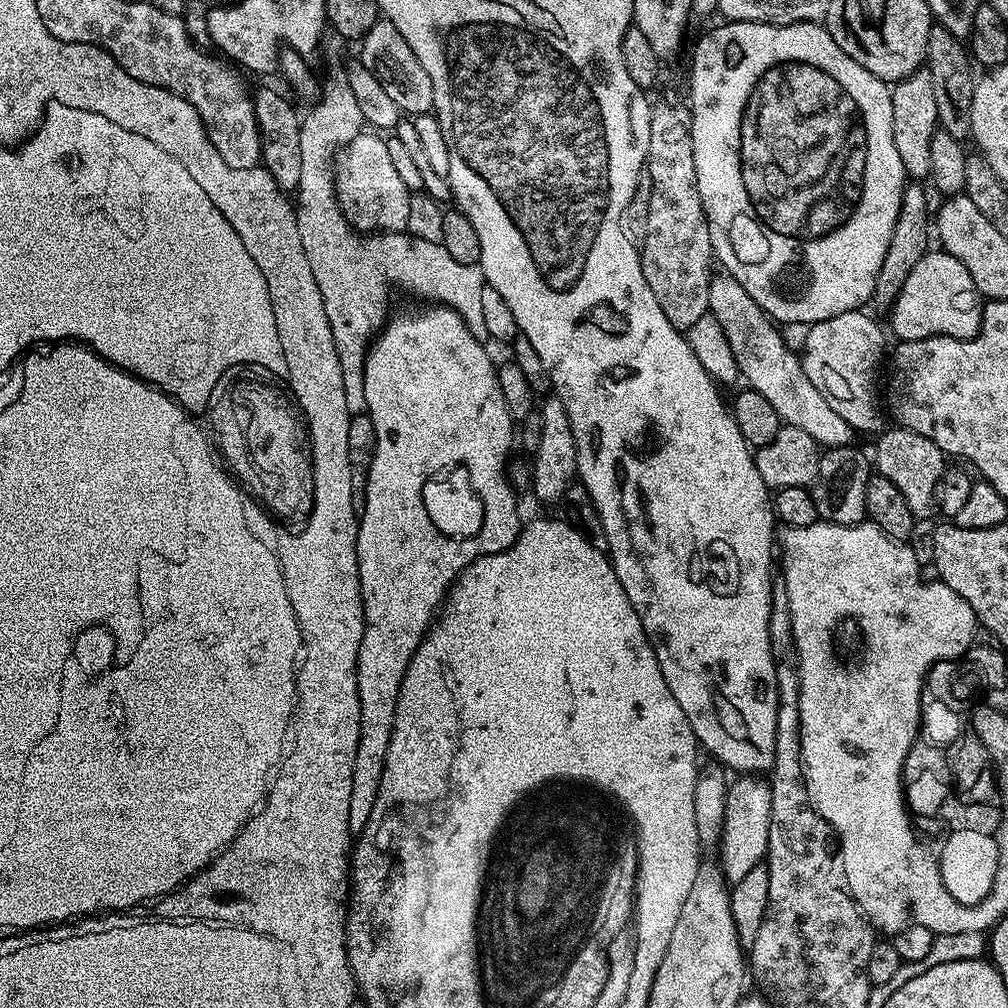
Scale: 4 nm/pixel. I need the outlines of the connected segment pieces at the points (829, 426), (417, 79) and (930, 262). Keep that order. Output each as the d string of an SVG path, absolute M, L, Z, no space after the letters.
M727 274L711 277L708 284L708 309L723 327L730 350L740 367L743 383L762 394L774 406L784 424L798 426L798 430L810 434L810 438L814 438L814 442L825 449L846 448L853 443L854 433L846 418L842 418L842 414L834 410L832 401L818 390L818 386L814 386L814 382L810 382L801 357L797 353L795 356L788 349L787 342L780 337L781 329L765 316L754 298L750 298L750 294L738 286L735 278Z
M377 19L376 24L370 26L370 30L364 35L364 39L359 41L358 48L360 48L359 63L364 64L366 70L370 70L370 74L374 74L374 78L378 78L378 82L382 82L382 90L386 90L386 95L398 105L401 113L408 115L409 112L409 117L415 118L424 112L433 111L434 86L430 82L430 74L426 74L422 62L418 62L418 57L414 54L414 50L410 50L406 38L402 38L402 34L398 34L397 28L389 20Z
M929 250L910 270L898 298L892 303L892 332L899 341L909 338L921 340L931 336L949 336L955 340L969 340L980 333L985 301L966 266L949 252Z

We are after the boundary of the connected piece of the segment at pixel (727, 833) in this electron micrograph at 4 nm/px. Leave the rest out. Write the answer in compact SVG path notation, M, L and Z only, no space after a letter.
M740 774L728 785L726 810L720 831L718 863L729 885L737 884L754 866L758 866L767 854L767 838L770 831L771 796L774 789L760 774Z

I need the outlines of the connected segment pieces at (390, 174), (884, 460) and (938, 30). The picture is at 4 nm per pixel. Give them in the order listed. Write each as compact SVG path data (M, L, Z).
M365 130L337 151L334 195L344 217L361 234L403 232L406 229L413 193L409 192L406 182L402 182L398 170L394 170L383 135Z
M892 426L892 429L890 428L891 427L881 431L879 435L875 437L875 440L877 439L876 460L874 456L875 471L881 476L890 478L890 482L894 482L894 486L898 486L898 491L902 493L902 498L906 498L906 506L910 506L912 515L915 516L917 520L931 520L938 512L936 491L940 485L941 478L944 477L946 454L941 448L934 446L934 442L930 442L930 438L922 438L922 434L914 434L914 430L901 428L899 426Z
M933 23L924 58L928 77L934 82L934 103L938 105L939 127L961 142L967 141L972 130L968 111L972 108L978 76L977 73L972 73L974 61L965 41L950 34L950 30L940 24Z

